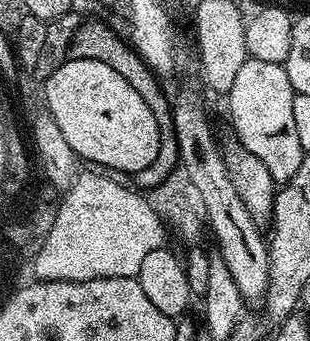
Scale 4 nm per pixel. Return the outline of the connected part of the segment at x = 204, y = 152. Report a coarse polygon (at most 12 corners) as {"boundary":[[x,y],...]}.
{"boundary":[[196,93],[172,99],[179,165],[240,289],[270,282],[263,230],[240,200]]}

